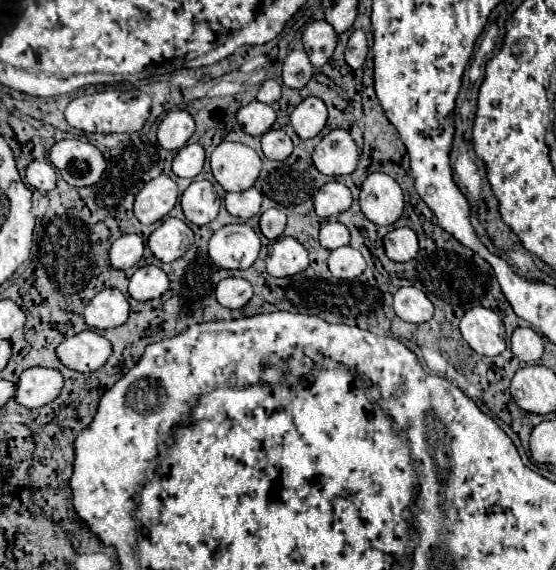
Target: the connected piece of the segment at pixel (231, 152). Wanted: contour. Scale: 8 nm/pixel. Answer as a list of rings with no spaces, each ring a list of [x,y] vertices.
[[[221,142],[211,154],[211,170],[227,192],[243,192],[259,178],[261,158],[245,144]]]

